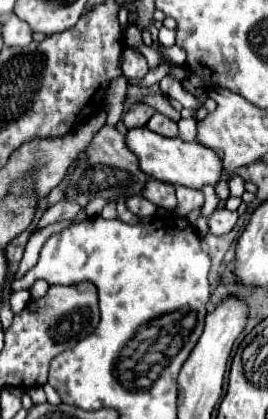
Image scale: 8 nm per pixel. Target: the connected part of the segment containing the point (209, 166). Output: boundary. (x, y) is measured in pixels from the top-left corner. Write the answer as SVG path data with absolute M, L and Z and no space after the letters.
M136 127L136 129L128 131L126 145L138 157L140 169L144 169L146 175L150 175L152 179L198 189L198 181L202 181L202 187L204 185L214 187L222 177L222 169L224 169L222 157L214 149L208 149L198 141L182 141L180 137L168 139L168 137L162 137L158 133L152 133L146 127Z

